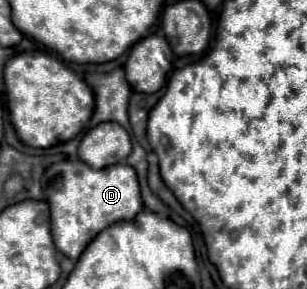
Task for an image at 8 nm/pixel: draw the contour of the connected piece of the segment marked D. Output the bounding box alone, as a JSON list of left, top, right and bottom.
[41,160,143,260]

